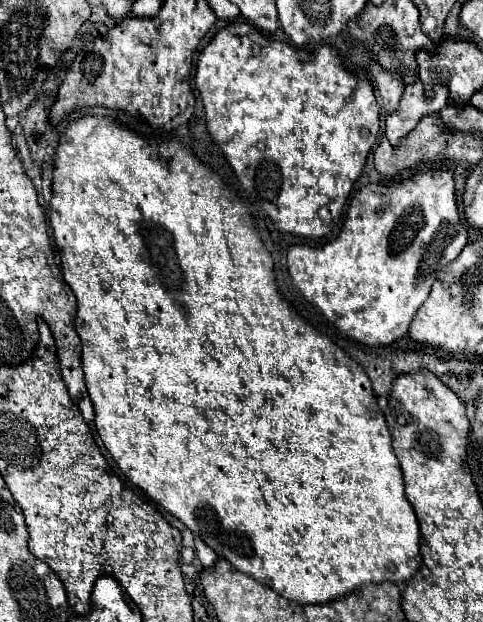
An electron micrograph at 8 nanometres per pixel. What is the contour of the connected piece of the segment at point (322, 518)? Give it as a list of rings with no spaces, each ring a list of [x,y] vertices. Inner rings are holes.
[[[84,116],[74,120],[66,132],[60,136],[60,144],[56,148],[56,164],[54,164],[54,176],[52,176],[54,184],[52,184],[52,202],[50,202],[50,228],[52,228],[52,236],[56,240],[58,252],[60,252],[60,266],[62,266],[62,274],[64,280],[70,284],[72,292],[76,294],[76,302],[78,302],[78,314],[76,314],[76,332],[82,340],[82,368],[84,368],[84,378],[86,378],[86,388],[88,394],[92,398],[94,404],[94,412],[96,412],[96,430],[104,442],[104,446],[108,448],[108,452],[112,454],[112,458],[116,460],[118,468],[124,472],[124,476],[136,484],[152,502],[160,504],[164,510],[168,510],[172,516],[176,516],[178,520],[182,520],[182,524],[186,524],[194,536],[200,536],[220,558],[228,560],[234,568],[238,568],[240,572],[252,576],[254,580],[258,580],[264,586],[270,586],[274,592],[278,592],[280,596],[284,596],[290,602],[296,604],[328,604],[332,602],[332,598],[340,598],[340,596],[348,596],[350,592],[362,588],[362,586],[370,586],[370,584],[380,584],[380,582],[394,582],[394,584],[406,584],[408,580],[414,578],[416,570],[422,566],[422,556],[420,556],[420,526],[418,526],[418,518],[416,512],[412,508],[412,504],[406,498],[404,492],[404,478],[402,478],[402,470],[398,464],[398,458],[394,454],[392,448],[392,436],[390,430],[386,426],[384,414],[376,404],[376,394],[372,390],[372,382],[368,378],[368,374],[364,372],[364,368],[354,362],[350,356],[344,354],[342,348],[338,348],[332,340],[328,340],[326,336],[322,336],[320,332],[316,332],[314,328],[304,328],[294,336],[294,328],[298,326],[298,322],[292,322],[292,314],[294,310],[290,308],[290,304],[280,296],[276,282],[274,282],[274,260],[270,256],[270,252],[264,248],[254,222],[248,214],[248,208],[236,200],[234,192],[230,192],[222,180],[212,174],[212,170],[208,166],[204,166],[198,158],[192,156],[192,152],[184,146],[180,146],[178,142],[154,142],[154,140],[144,140],[138,134],[134,134],[132,130],[126,130],[118,124],[114,124],[110,118],[96,118],[96,116]],[[292,338],[298,338],[298,348],[302,350],[302,354],[306,354],[304,358],[308,358],[304,364],[308,364],[304,370],[304,374],[292,374]]]

